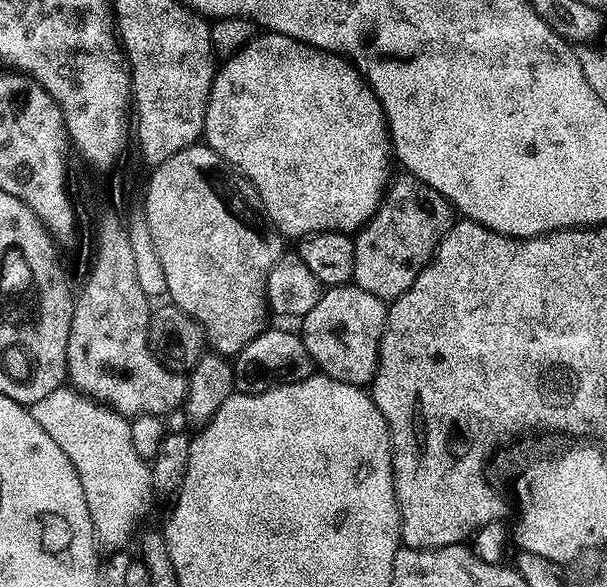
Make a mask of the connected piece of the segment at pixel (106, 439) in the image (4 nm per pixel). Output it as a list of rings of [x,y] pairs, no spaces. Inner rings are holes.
[[[71,386],[53,390],[53,394],[41,398],[41,402],[30,405],[29,410],[33,414],[33,422],[37,422],[37,426],[41,426],[41,430],[45,430],[45,434],[49,434],[49,438],[53,438],[53,442],[57,442],[61,450],[65,450],[65,458],[73,462],[73,470],[77,470],[81,478],[81,490],[85,490],[85,502],[89,506],[98,543],[108,544],[111,548],[119,548],[122,544],[129,543],[135,527],[142,522],[143,515],[151,504],[151,496],[153,497],[148,461],[143,460],[133,450],[131,420],[84,396]]]

